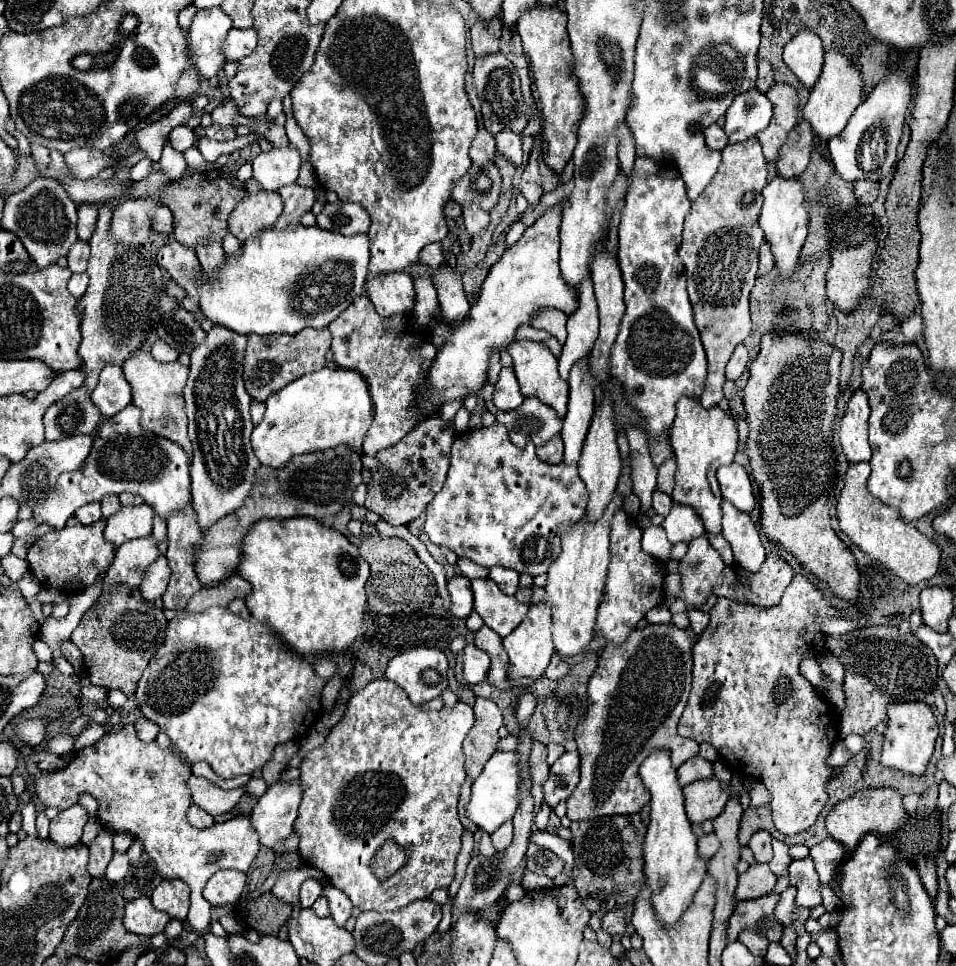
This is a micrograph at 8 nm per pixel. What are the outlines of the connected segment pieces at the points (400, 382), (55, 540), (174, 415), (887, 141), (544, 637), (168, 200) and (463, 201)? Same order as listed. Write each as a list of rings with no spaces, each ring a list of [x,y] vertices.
[[[361,295],[347,307],[329,327],[331,331],[331,351],[333,359],[343,369],[359,371],[371,391],[375,403],[375,419],[365,435],[363,451],[375,455],[399,443],[421,419],[417,413],[417,391],[425,383],[425,371],[421,369],[421,357],[411,351],[425,339],[425,331],[413,329],[413,315],[379,317],[367,295]]]
[[[75,517],[67,519],[63,529],[41,535],[29,547],[29,551],[27,551],[29,571],[39,579],[41,585],[55,587],[55,589],[63,591],[65,595],[79,593],[79,591],[95,585],[99,581],[101,573],[105,569],[109,569],[113,555],[115,555],[115,547],[111,547],[111,543],[107,543],[107,539],[103,537],[103,529],[105,529],[105,519],[91,523],[87,527],[83,527]]]
[[[139,351],[123,363],[123,373],[133,387],[133,403],[143,411],[141,427],[145,431],[151,431],[155,435],[179,443],[187,451],[187,455],[193,457],[191,441],[187,437],[187,415],[185,415],[185,401],[183,401],[183,387],[189,375],[189,367],[181,365],[179,361],[159,363],[147,351]]]
[[[895,67],[887,71],[883,81],[867,95],[867,99],[855,109],[847,127],[829,143],[829,153],[835,163],[837,173],[845,181],[881,181],[895,163],[897,145],[903,133],[903,123],[907,115],[907,107],[911,101],[911,83],[909,75],[903,67]]]
[[[535,603],[529,607],[527,619],[503,639],[505,651],[509,655],[509,667],[507,675],[509,679],[521,679],[521,677],[541,677],[549,665],[549,659],[553,655],[553,641],[551,641],[551,607],[545,603]]]
[[[209,169],[209,171],[193,171],[187,173],[177,181],[177,185],[171,185],[163,191],[161,203],[171,207],[175,215],[175,233],[177,241],[183,243],[185,247],[195,249],[203,241],[221,241],[223,235],[229,233],[227,227],[227,217],[243,199],[245,187],[235,183],[237,177],[233,173],[227,173],[225,169]]]
[[[489,163],[487,167],[479,167],[479,165],[471,165],[471,169],[463,175],[463,179],[459,179],[459,183],[455,185],[451,197],[461,205],[461,207],[469,207],[469,205],[477,205],[483,211],[491,211],[497,203],[501,191],[501,175],[495,163]]]

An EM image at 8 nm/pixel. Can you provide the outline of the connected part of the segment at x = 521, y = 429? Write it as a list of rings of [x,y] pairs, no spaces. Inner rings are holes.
[[[527,397],[515,411],[503,413],[501,423],[507,427],[507,433],[515,445],[523,447],[531,441],[539,447],[559,435],[563,419],[555,415],[551,407],[539,403],[539,399]]]

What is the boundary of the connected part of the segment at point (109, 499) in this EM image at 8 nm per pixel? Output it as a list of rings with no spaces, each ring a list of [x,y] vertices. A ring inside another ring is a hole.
[[[107,495],[107,497],[103,497],[103,501],[101,501],[101,511],[103,511],[103,517],[105,517],[105,519],[111,517],[113,513],[117,513],[119,507],[121,507],[121,501],[119,501],[117,495]]]

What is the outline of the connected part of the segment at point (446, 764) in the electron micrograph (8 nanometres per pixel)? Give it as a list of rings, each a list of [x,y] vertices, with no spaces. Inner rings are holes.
[[[373,679],[349,699],[343,719],[331,729],[323,745],[303,759],[303,799],[295,821],[295,831],[301,835],[299,853],[305,863],[321,869],[331,885],[341,889],[361,911],[397,911],[415,899],[427,899],[437,887],[451,885],[463,835],[457,817],[459,789],[465,781],[461,743],[473,721],[473,707],[463,701],[455,707],[423,711],[389,679]],[[389,839],[403,847],[409,859],[401,871],[381,881],[373,873],[373,857]]]

